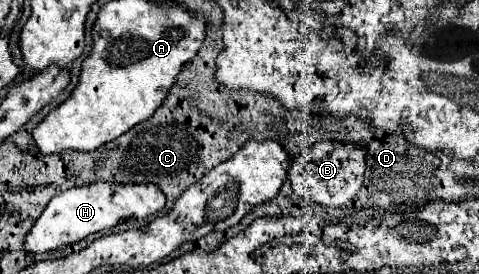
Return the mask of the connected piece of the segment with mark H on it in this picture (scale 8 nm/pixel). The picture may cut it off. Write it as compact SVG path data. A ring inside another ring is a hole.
M92 183L88 187L74 187L56 195L46 211L36 219L24 241L26 253L54 251L62 245L76 243L90 233L110 229L120 221L144 219L158 213L164 207L164 193L156 185L116 185L116 183Z

